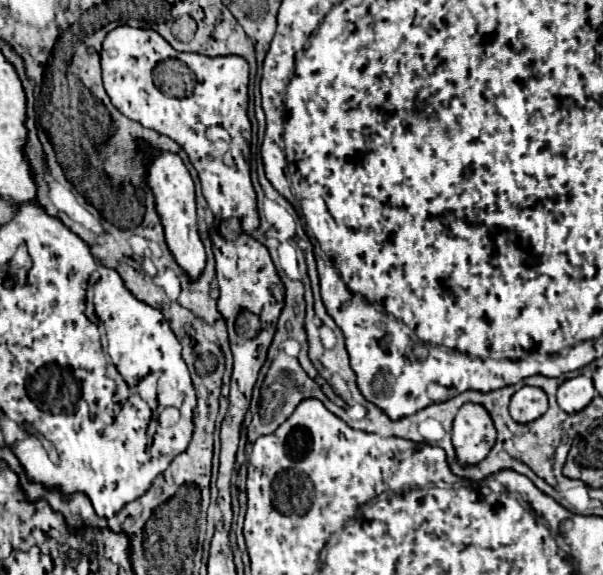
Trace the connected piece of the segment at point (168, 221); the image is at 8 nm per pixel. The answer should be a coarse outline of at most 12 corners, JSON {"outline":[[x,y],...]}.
{"outline":[[180,156],[148,158],[164,234],[190,278],[206,264],[194,182]]}

